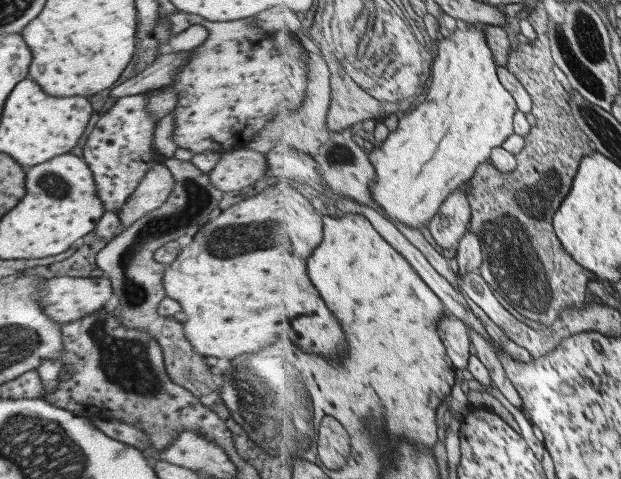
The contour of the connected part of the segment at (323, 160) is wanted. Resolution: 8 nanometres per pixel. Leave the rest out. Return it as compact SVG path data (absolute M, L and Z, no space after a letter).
M351 129L333 132L331 144L325 143L317 155L312 156L319 163L319 172L325 177L327 184L333 193L356 200L361 204L378 209L383 216L388 218L388 213L379 206L372 195L372 184L376 181L376 168L370 161L370 155L363 152L355 142L353 142L353 132Z

